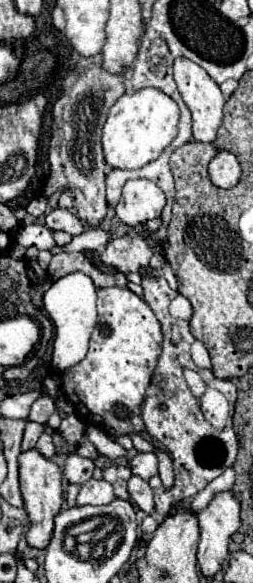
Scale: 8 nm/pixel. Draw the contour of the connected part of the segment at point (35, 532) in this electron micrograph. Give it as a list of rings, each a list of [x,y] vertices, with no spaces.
[[[29,449],[19,455],[19,481],[21,481],[25,511],[27,511],[29,523],[31,523],[31,527],[27,531],[27,541],[31,547],[45,549],[49,545],[49,539],[53,533],[53,517],[59,513],[61,503],[63,503],[61,479],[63,479],[63,473],[57,467],[57,463],[43,457],[37,449]]]

